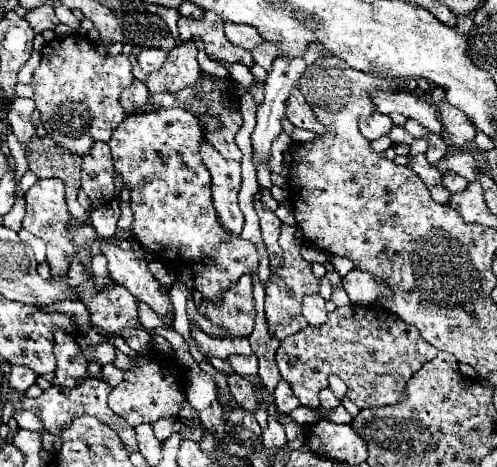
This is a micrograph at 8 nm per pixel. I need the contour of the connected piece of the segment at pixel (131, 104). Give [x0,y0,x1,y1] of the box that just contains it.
[122,82,148,114]

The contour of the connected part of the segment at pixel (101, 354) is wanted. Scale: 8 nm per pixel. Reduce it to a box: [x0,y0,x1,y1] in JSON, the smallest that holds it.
[82,344,118,364]

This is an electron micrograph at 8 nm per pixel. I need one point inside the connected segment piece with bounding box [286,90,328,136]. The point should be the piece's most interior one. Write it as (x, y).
(298, 113)

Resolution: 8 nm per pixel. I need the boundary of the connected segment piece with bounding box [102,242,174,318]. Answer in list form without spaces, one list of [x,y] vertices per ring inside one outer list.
[[[114,242],[104,244],[102,252],[108,260],[108,272],[112,280],[128,288],[128,292],[140,302],[146,302],[158,316],[174,318],[174,306],[158,280],[148,270],[148,260],[140,258],[136,252],[122,250]]]

